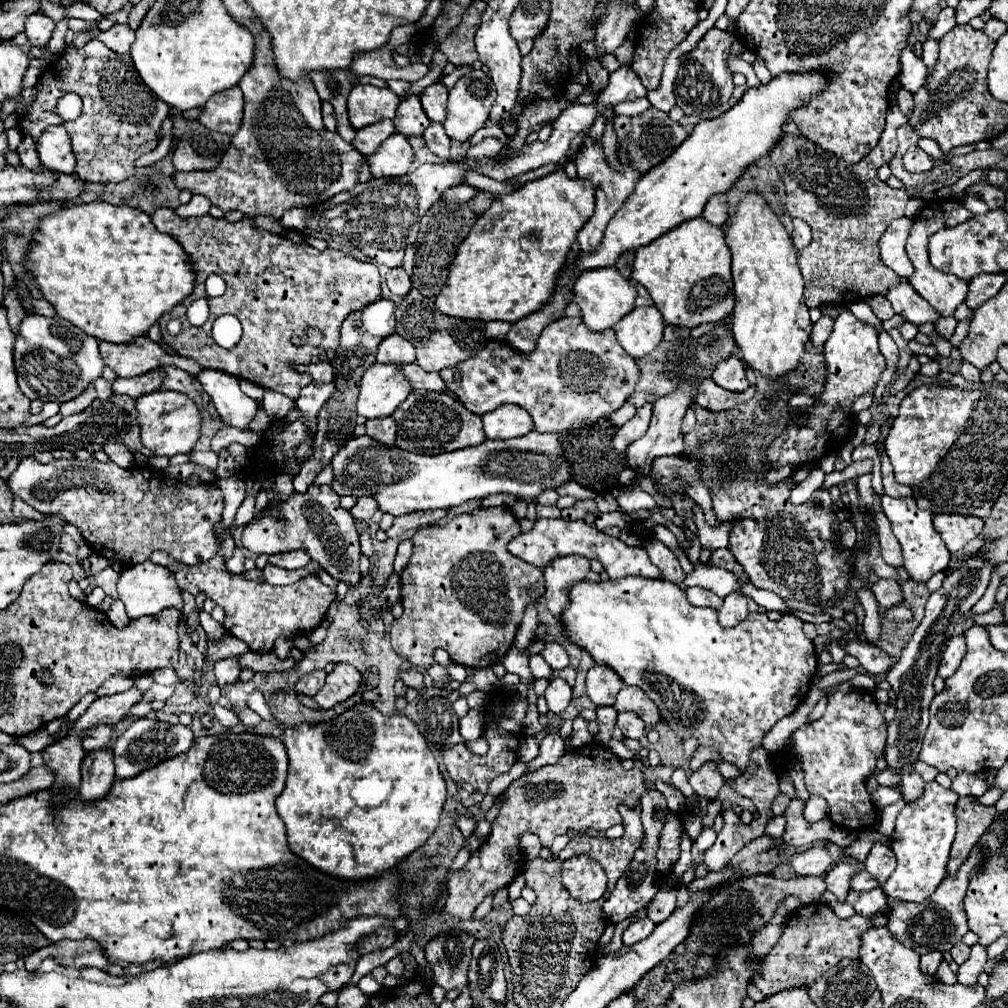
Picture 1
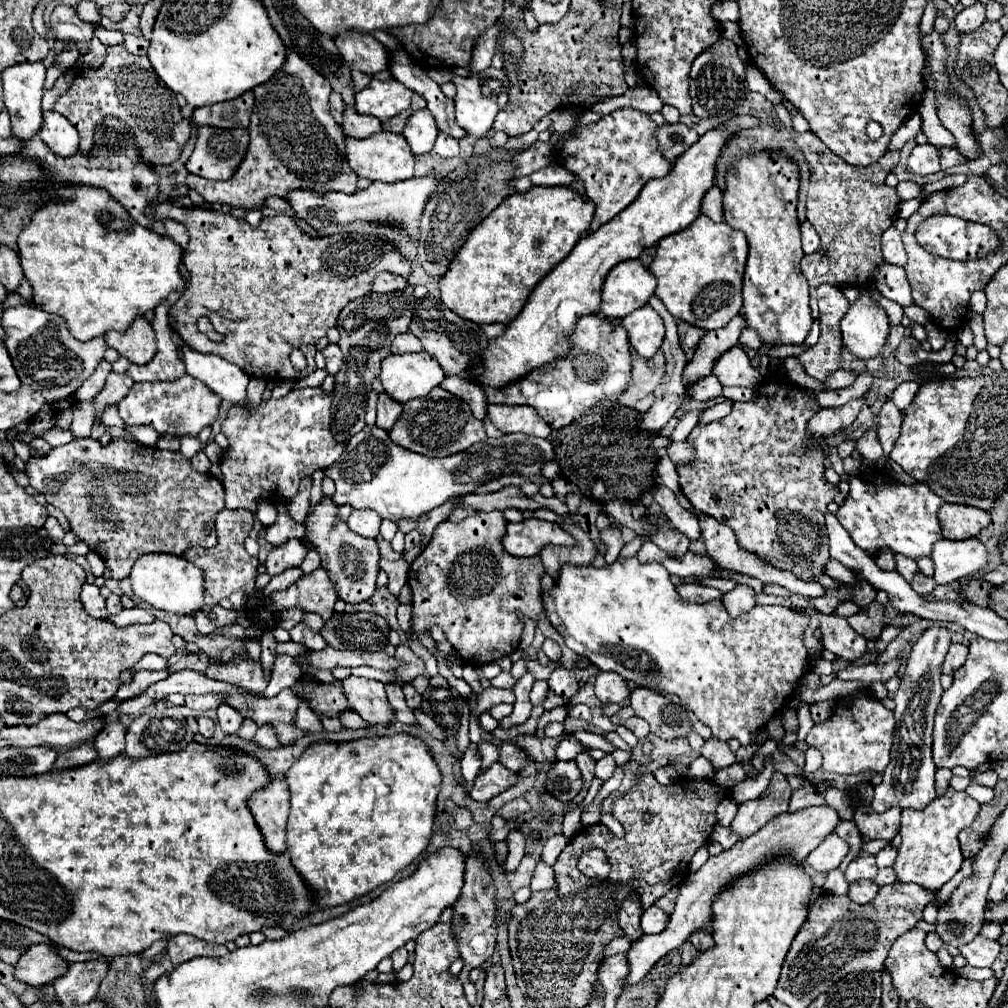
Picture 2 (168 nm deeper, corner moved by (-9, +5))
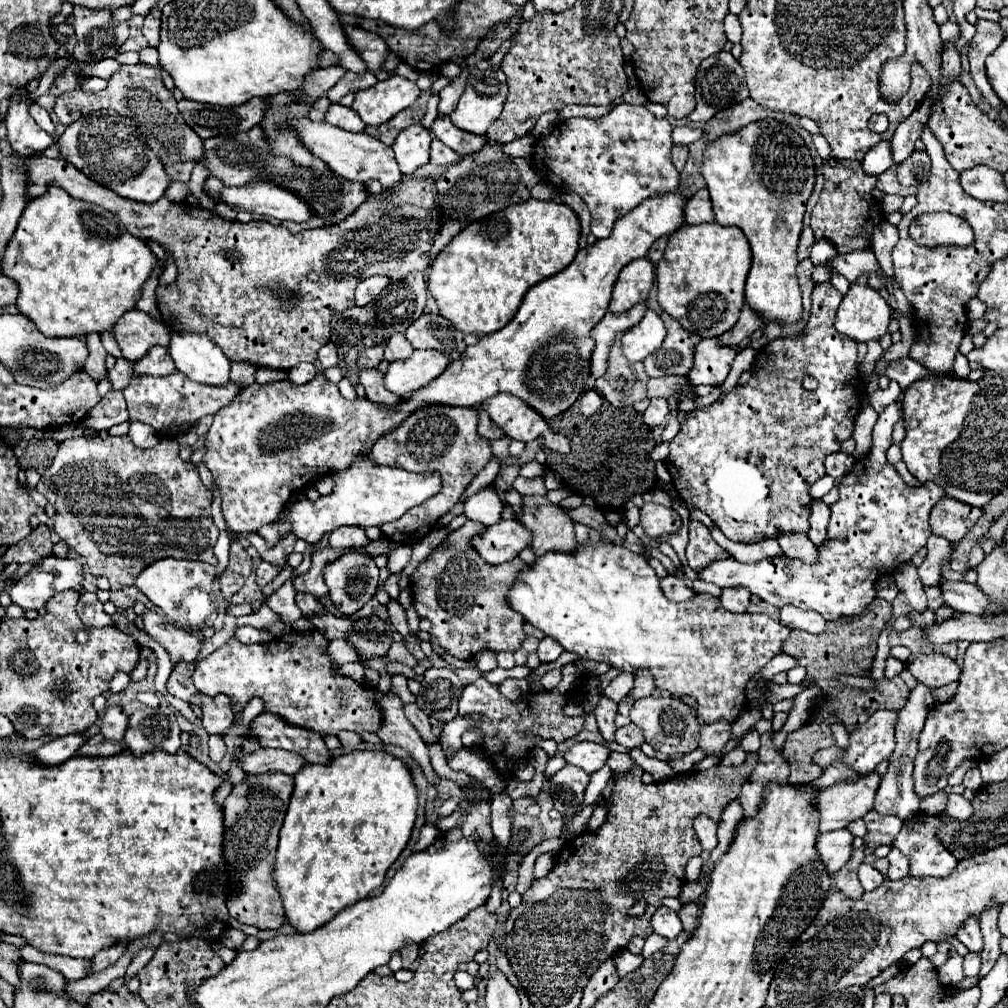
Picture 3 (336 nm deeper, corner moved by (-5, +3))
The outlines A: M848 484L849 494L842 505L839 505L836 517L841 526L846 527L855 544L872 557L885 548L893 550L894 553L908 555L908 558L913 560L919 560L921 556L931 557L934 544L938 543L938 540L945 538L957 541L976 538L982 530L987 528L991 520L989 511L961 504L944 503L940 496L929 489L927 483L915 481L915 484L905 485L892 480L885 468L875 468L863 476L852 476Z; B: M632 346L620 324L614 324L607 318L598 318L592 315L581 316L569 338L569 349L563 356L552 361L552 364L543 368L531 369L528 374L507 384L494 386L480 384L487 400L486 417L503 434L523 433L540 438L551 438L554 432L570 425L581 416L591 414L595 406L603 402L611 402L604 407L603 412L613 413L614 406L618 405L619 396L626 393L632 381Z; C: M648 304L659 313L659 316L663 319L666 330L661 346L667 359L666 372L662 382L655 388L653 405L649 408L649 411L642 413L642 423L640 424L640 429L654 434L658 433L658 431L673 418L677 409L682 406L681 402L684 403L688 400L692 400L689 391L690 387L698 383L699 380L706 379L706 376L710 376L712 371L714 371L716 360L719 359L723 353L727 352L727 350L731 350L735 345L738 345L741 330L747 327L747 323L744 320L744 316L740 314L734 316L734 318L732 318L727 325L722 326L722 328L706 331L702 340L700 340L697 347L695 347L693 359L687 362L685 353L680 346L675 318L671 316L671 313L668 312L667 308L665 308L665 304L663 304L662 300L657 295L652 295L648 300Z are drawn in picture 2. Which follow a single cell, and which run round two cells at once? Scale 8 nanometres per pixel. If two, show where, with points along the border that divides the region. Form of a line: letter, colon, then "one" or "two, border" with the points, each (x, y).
A: two, border (943, 502), (938, 508), (937, 519), (944, 537)
B: two, border (488, 405), (500, 403), (530, 406), (553, 432)
C: two, border (687, 362), (683, 367), (680, 377), (683, 387), (681, 401)

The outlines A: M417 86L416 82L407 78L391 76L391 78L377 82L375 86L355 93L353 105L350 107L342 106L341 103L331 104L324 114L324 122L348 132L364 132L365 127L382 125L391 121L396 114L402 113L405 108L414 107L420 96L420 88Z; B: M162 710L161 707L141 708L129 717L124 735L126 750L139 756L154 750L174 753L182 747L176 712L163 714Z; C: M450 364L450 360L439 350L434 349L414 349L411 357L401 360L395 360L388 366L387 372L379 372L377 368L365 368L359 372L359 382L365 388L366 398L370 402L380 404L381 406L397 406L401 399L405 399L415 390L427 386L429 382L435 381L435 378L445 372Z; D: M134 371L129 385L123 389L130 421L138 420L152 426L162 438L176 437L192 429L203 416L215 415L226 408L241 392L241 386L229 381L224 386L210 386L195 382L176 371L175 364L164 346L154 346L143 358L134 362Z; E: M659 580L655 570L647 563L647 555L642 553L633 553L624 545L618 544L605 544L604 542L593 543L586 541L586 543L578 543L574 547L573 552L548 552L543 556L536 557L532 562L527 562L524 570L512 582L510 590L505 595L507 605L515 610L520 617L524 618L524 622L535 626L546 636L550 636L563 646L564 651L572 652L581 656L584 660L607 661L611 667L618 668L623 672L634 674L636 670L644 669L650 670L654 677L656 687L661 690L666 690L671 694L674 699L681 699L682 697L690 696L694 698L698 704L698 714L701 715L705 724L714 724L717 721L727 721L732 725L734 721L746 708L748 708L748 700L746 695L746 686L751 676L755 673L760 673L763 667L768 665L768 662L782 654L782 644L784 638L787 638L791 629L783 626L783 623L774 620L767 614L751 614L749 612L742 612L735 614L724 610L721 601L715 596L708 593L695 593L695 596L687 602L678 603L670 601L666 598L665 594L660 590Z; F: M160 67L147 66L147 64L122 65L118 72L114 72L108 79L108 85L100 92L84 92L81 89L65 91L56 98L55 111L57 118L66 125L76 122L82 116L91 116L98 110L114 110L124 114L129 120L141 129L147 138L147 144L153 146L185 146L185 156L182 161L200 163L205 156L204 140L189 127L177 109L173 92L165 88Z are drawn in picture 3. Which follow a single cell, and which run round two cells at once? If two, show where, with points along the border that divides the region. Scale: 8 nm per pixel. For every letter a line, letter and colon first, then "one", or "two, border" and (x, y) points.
A: two, border (350, 106), (358, 116), (366, 126)
B: one
C: two, border (384, 374), (383, 383), (402, 398)
D: two, border (176, 371), (159, 376), (148, 374), (135, 375)
E: one
F: one

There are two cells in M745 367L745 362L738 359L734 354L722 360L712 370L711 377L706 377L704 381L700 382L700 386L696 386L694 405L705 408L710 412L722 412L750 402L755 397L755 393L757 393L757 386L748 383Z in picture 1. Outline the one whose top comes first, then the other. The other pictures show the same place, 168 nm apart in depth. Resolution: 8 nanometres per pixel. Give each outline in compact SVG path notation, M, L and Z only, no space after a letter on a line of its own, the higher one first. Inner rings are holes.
M734 354L716 365L711 378L722 389L730 392L745 392L749 381L746 379L746 364Z
M706 377L696 386L695 402L710 412L722 412L730 410L743 403L750 402L757 393L757 386L750 385L745 392L730 392L716 385L711 377Z

